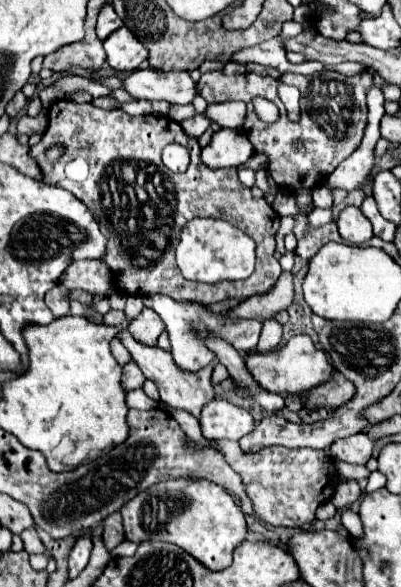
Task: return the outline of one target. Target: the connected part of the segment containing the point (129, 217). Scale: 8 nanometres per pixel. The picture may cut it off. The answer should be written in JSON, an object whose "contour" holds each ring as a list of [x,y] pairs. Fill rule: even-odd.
{"contour":[[[58,100],[48,114],[48,128],[42,136],[42,140],[30,150],[30,154],[38,160],[44,172],[44,182],[60,186],[68,192],[72,192],[78,200],[82,200],[92,214],[96,214],[96,220],[100,224],[102,234],[108,238],[108,250],[104,262],[116,276],[116,284],[120,290],[132,296],[148,296],[148,294],[164,294],[170,296],[176,302],[196,302],[196,304],[214,304],[226,298],[248,298],[254,294],[264,294],[270,290],[278,276],[282,274],[278,260],[274,258],[274,248],[276,248],[276,230],[278,226],[272,226],[274,210],[266,204],[264,198],[254,198],[250,188],[246,188],[238,180],[238,170],[236,168],[224,168],[224,170],[214,170],[206,168],[200,160],[200,146],[196,138],[188,138],[184,130],[170,118],[158,116],[156,120],[154,114],[148,116],[130,116],[124,110],[100,110],[92,104],[78,104],[72,100]],[[174,132],[178,132],[178,142],[190,150],[192,162],[184,174],[174,174],[162,164],[162,148],[170,142],[174,142]],[[52,146],[62,146],[64,152],[62,156],[52,162],[46,158],[46,150]],[[192,218],[222,218],[236,228],[240,228],[244,234],[254,238],[256,242],[256,270],[252,272],[250,278],[242,282],[218,282],[216,286],[210,284],[200,284],[200,282],[190,282],[182,278],[176,260],[174,260],[174,250],[180,242],[180,230],[182,226],[192,220]]]}

